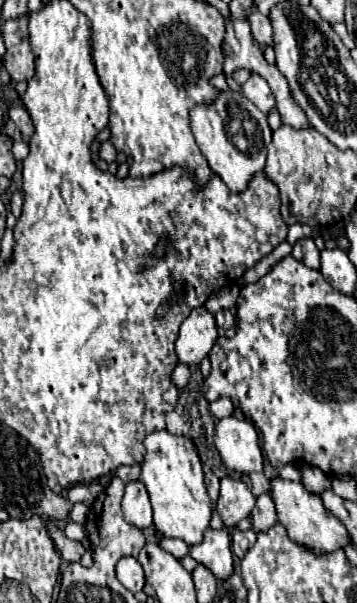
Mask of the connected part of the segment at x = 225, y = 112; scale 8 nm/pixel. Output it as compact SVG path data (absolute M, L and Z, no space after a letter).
M222 90L212 102L196 104L190 110L190 126L196 138L196 144L204 158L208 160L212 172L216 172L232 192L242 192L248 186L248 180L264 168L266 152L272 138L268 118L260 112L242 92Z

